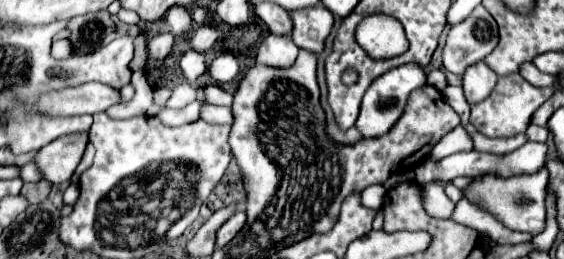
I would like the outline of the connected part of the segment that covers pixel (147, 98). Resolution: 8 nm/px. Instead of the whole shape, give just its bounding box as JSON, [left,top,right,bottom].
[106,70,160,120]

